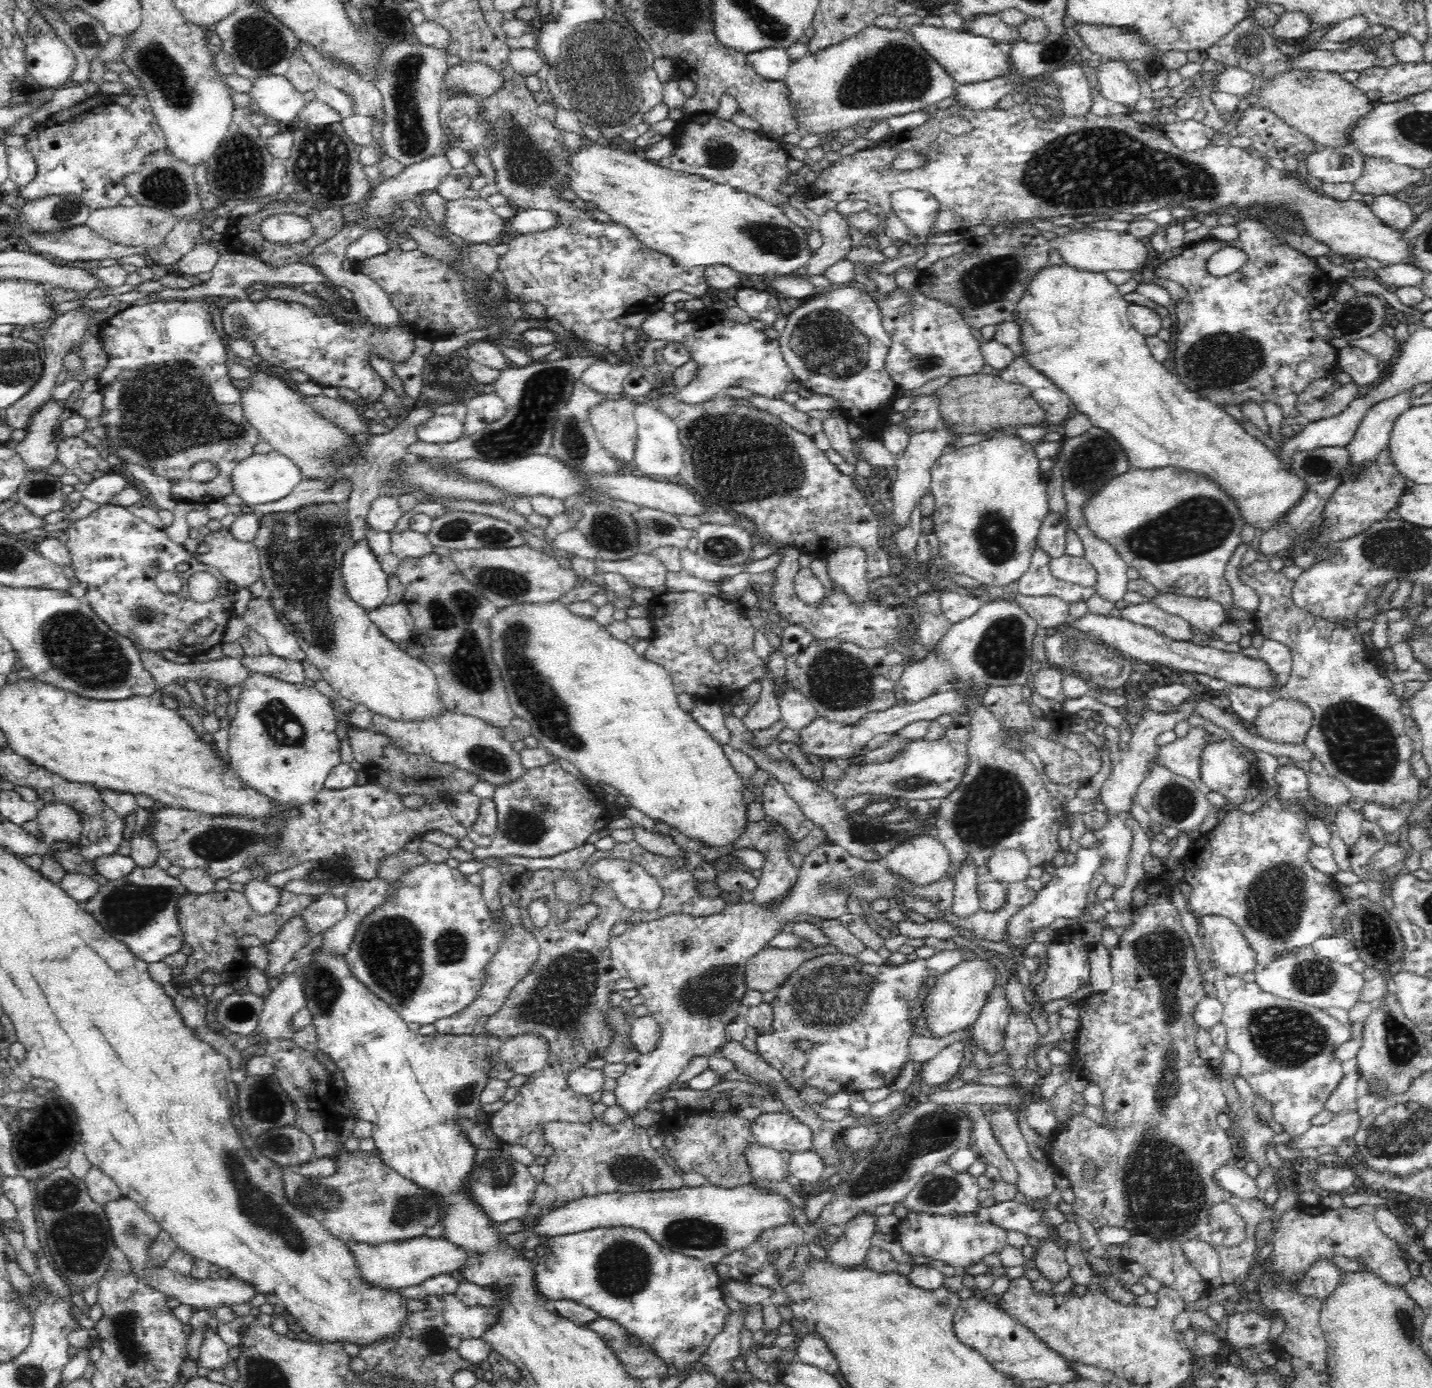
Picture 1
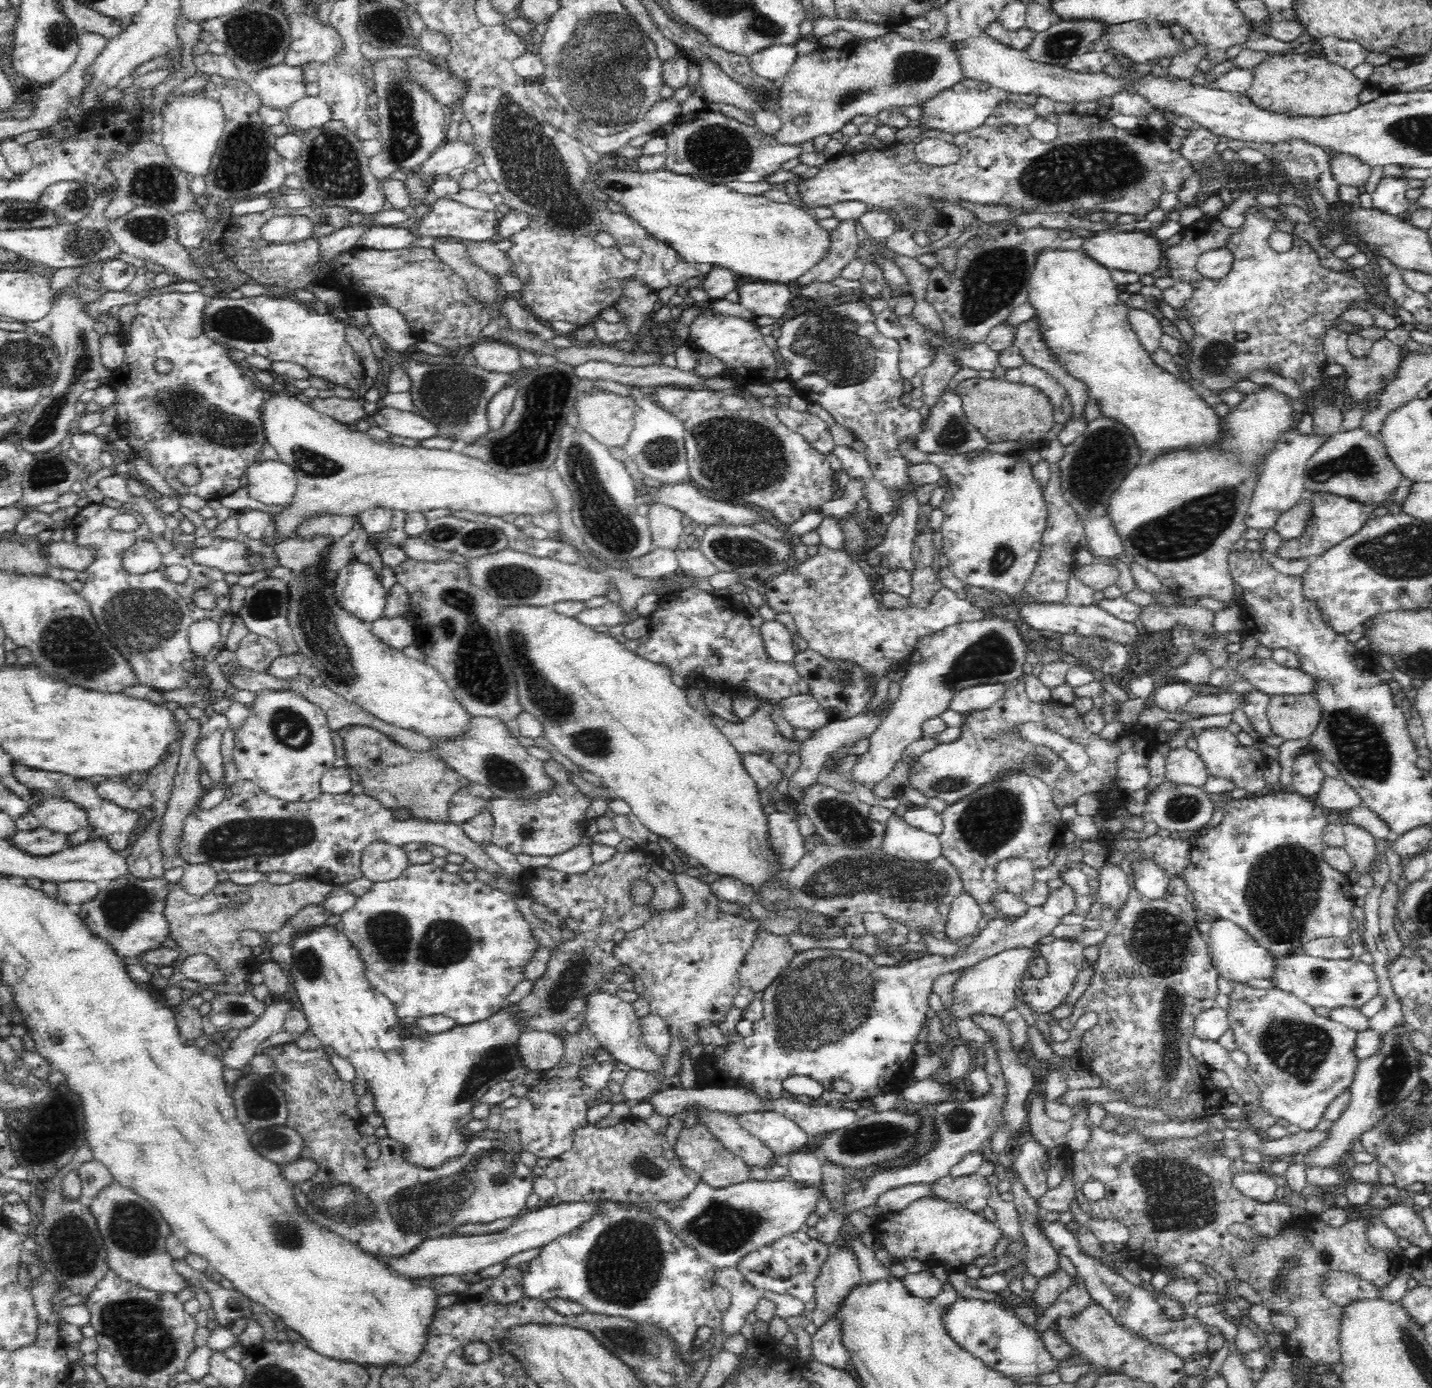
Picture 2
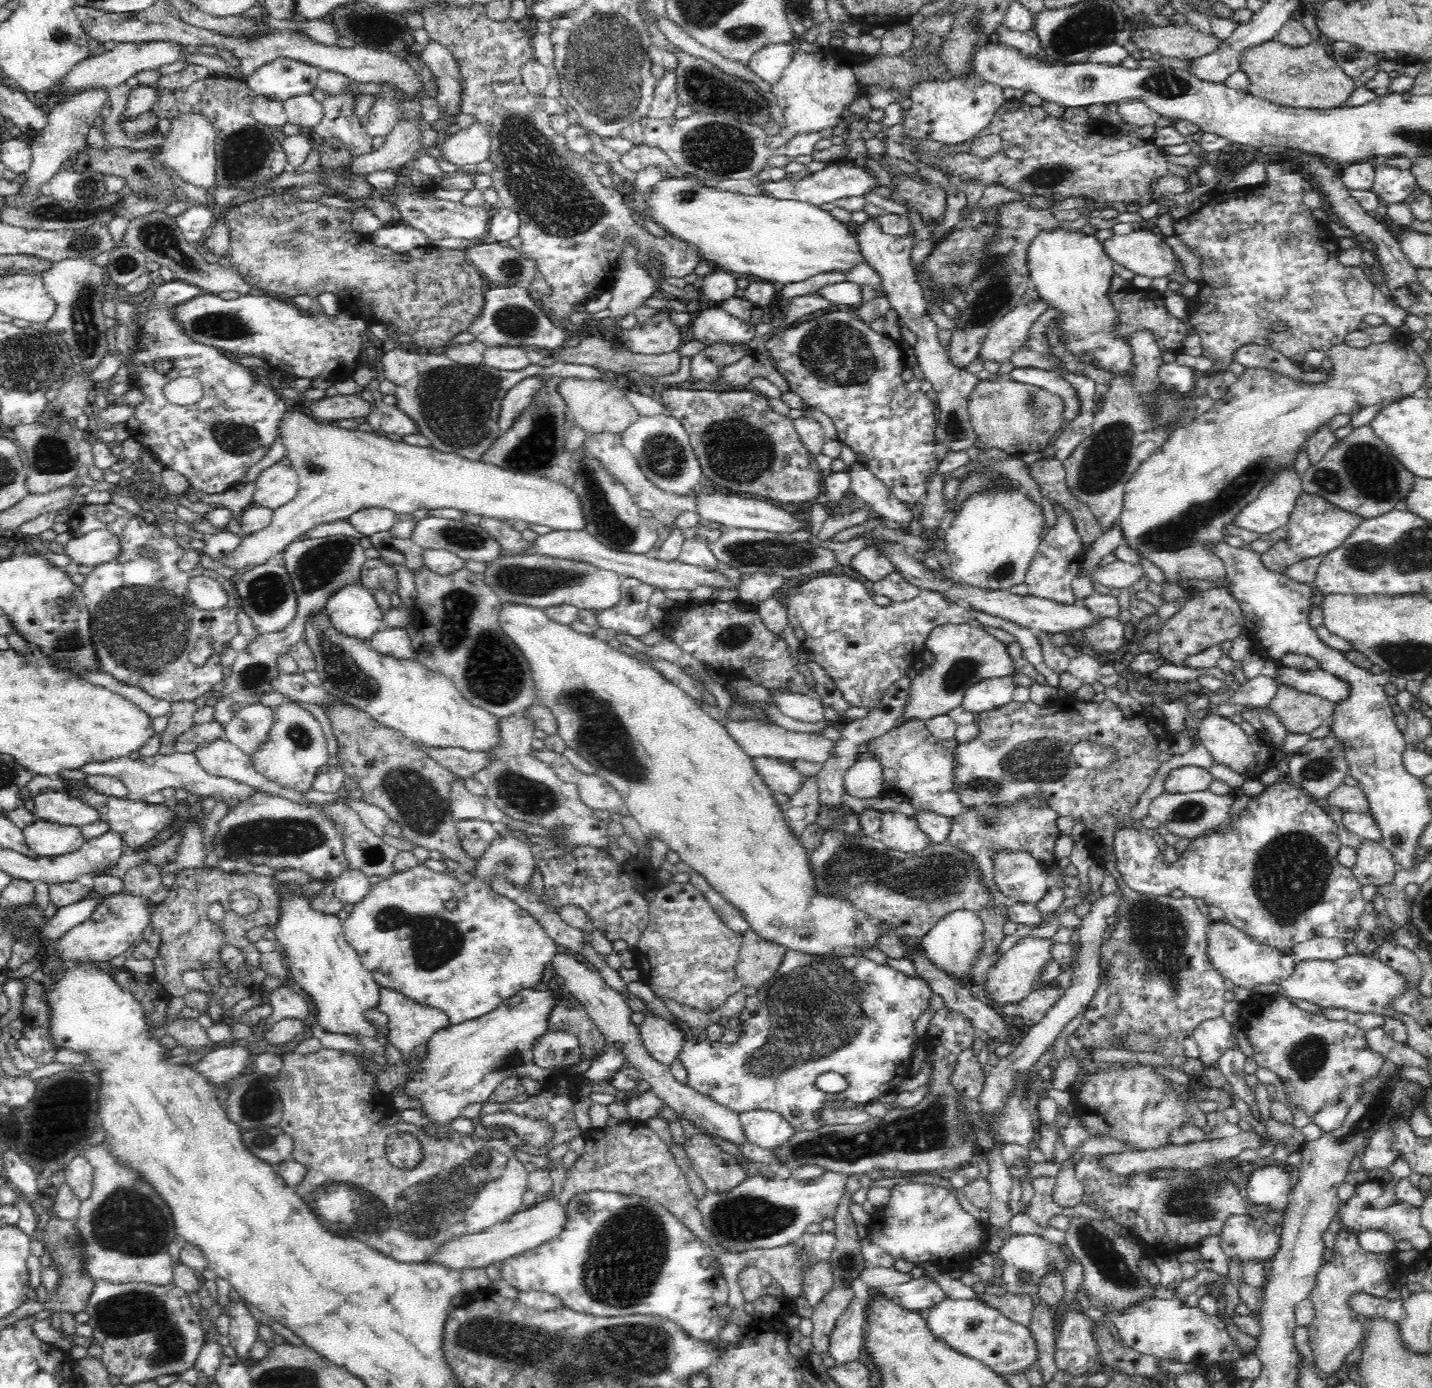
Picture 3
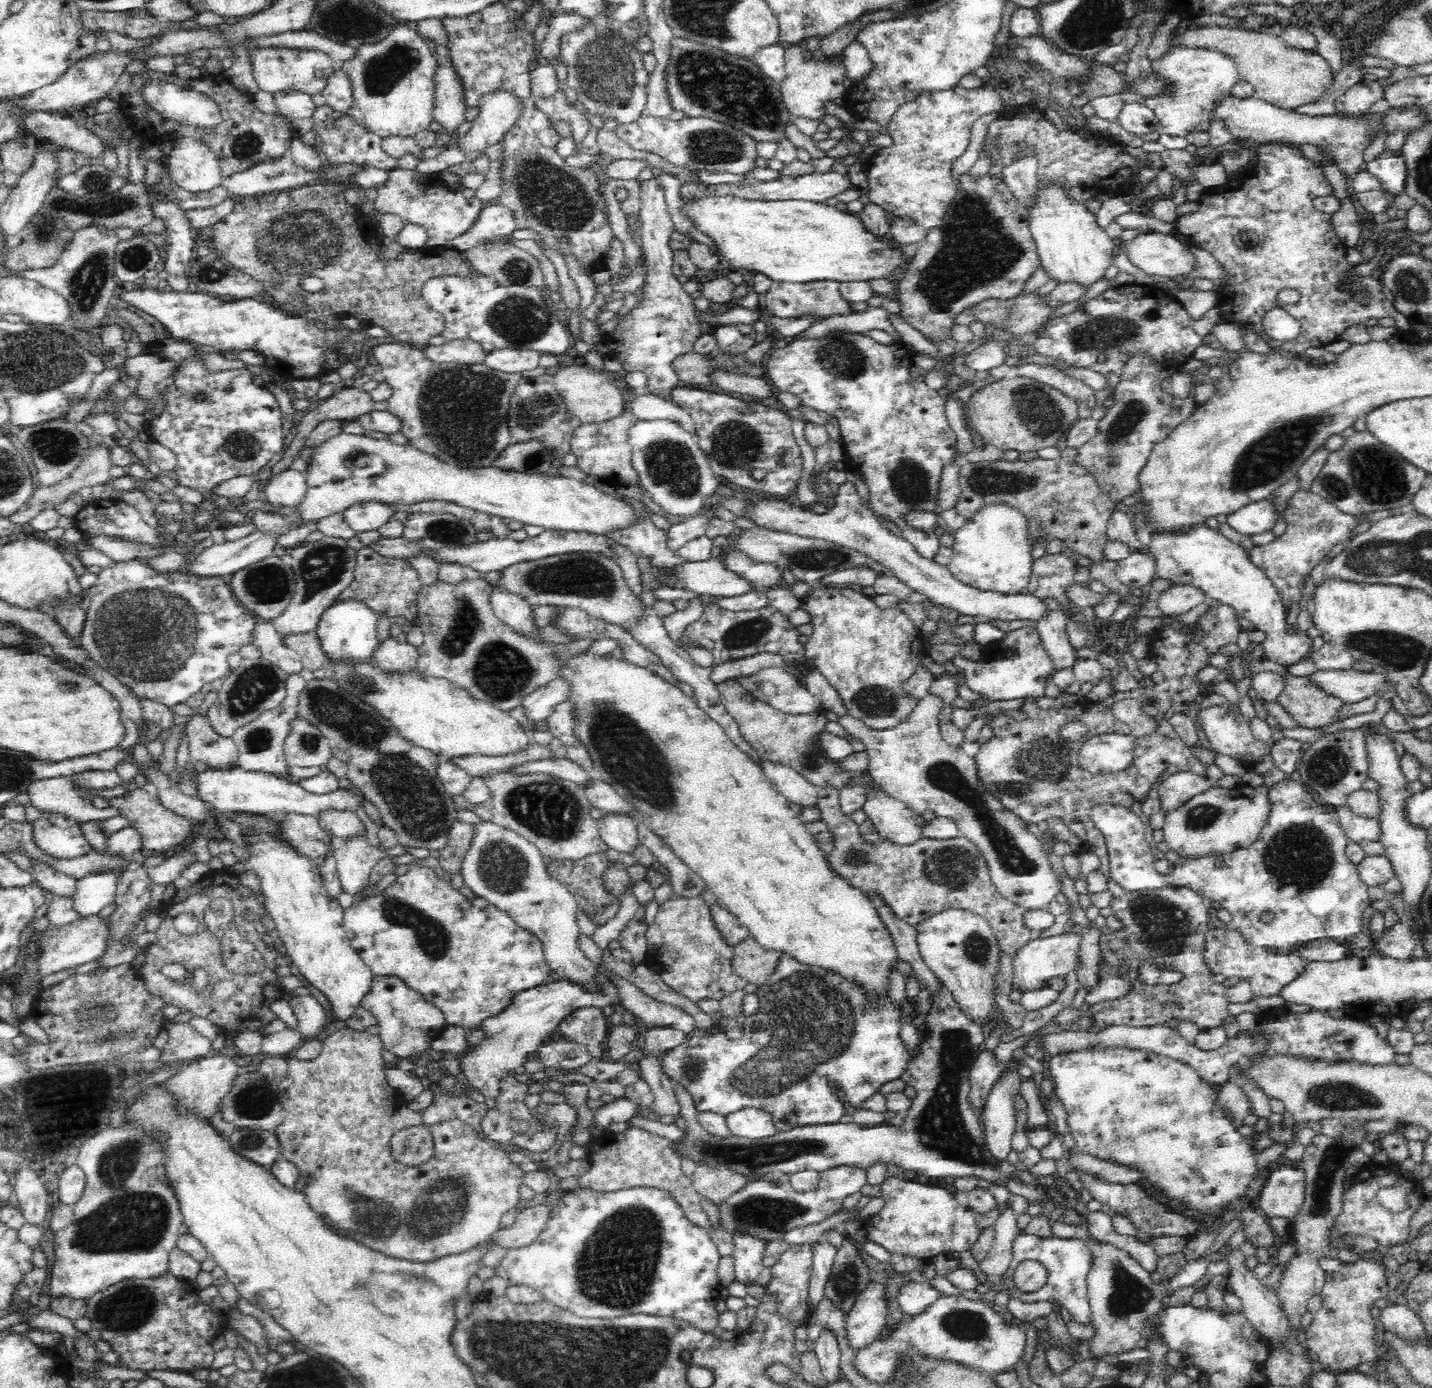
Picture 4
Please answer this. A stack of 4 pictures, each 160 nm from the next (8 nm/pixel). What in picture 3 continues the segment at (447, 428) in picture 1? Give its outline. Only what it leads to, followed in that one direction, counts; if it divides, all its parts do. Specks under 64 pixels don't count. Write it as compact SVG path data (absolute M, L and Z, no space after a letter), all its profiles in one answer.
M374 404L368 416L363 420L368 422L375 431L384 430L388 434L410 436L410 434L420 433L416 421L408 416L408 413L398 408L398 405L387 405L383 411L378 411Z

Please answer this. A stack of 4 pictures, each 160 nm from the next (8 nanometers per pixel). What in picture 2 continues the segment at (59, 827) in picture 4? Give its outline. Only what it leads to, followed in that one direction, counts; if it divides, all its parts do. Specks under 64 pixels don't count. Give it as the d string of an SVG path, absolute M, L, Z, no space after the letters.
M40 826L30 831L16 829L6 843L24 853L36 857L56 855L68 846L69 837L61 832L54 832Z

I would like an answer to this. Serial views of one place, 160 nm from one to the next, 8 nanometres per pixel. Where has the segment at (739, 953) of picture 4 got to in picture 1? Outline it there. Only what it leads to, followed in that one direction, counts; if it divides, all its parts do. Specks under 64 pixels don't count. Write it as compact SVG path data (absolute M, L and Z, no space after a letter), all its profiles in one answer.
M832 942L825 946L816 946L810 952L795 948L780 950L764 947L748 960L745 966L746 984L749 989L762 993L778 990L786 978L806 960L827 953L838 953L838 948Z

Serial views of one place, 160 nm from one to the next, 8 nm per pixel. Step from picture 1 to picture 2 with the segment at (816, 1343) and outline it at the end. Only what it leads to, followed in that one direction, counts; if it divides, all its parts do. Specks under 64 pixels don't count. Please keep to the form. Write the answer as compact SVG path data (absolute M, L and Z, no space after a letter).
M830 1319L817 1328L812 1336L812 1352L814 1361L838 1369L846 1368L848 1353L841 1343L840 1324Z

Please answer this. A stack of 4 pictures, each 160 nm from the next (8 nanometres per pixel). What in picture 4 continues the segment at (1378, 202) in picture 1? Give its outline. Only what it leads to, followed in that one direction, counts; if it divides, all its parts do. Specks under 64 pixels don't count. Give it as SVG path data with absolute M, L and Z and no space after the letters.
M1385 149L1378 158L1366 164L1366 170L1380 181L1381 190L1386 192L1391 199L1405 192L1408 169L1402 155Z

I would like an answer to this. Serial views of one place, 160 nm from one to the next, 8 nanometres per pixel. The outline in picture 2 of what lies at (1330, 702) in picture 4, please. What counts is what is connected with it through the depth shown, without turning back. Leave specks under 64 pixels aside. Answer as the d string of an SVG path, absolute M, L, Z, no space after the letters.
M1310 693L1274 695L1266 709L1272 735L1282 740L1309 738L1320 724L1320 705Z

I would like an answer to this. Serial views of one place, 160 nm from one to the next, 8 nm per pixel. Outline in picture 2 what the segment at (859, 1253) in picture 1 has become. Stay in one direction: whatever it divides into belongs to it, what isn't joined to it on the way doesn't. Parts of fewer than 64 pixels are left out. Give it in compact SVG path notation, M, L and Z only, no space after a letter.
M848 1246L830 1252L815 1278L815 1308L810 1311L810 1322L820 1328L833 1318L833 1312L843 1296L861 1281L857 1253Z

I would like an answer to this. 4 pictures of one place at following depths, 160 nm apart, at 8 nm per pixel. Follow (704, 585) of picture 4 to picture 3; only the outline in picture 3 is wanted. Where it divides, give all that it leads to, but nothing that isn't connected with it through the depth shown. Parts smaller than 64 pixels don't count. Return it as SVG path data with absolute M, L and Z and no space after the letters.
M554 529L550 534L538 536L532 542L532 552L526 553L536 553L538 555L586 562L600 570L615 572L620 577L641 580L644 584L652 585L654 588L686 589L690 591L698 586L704 585L710 585L710 587L714 587L717 590L718 588L736 588L726 575L722 575L718 571L682 564L678 560L674 562L662 562L661 560L656 560L654 556L650 556L649 554L630 554L629 552L612 550L600 544L600 542L584 529L571 531Z

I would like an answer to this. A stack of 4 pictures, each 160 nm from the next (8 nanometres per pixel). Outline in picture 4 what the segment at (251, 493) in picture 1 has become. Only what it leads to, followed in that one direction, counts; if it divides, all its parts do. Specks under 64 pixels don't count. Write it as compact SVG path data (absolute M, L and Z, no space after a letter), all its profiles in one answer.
M288 468L270 474L264 483L262 494L264 501L275 507L294 506L303 499L307 488L304 473Z

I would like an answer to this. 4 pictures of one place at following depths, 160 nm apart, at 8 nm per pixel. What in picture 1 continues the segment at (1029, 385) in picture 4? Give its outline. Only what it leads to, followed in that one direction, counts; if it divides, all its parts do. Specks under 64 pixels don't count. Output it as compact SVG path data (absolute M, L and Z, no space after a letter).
M991 373L952 378L948 384L932 392L931 397L937 401L940 425L949 428L951 434L958 437L966 434L988 433L1004 425L1040 426L1045 421L1045 412L1036 399L1032 398L1029 388L1022 384L1008 383Z

